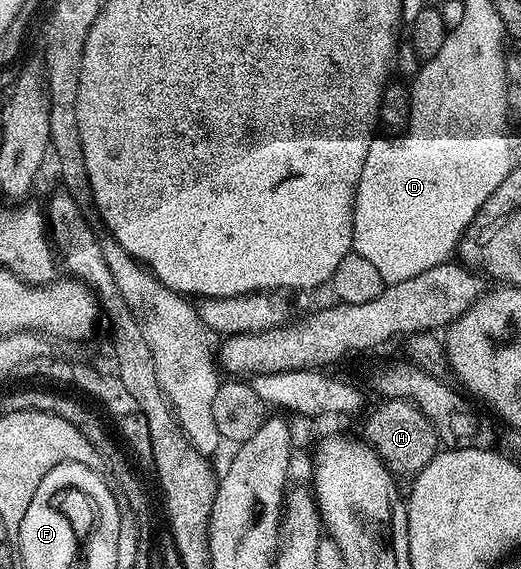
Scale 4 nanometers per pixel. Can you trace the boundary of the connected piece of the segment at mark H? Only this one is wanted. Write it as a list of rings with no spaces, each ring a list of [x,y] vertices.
[[[384,398],[383,403],[379,403],[367,415],[367,420],[363,423],[362,438],[370,444],[376,453],[383,459],[383,464],[396,476],[408,475],[414,477],[419,474],[419,470],[429,465],[431,458],[440,450],[441,440],[435,431],[435,424],[425,417],[425,413],[415,403],[410,403],[407,399]]]

